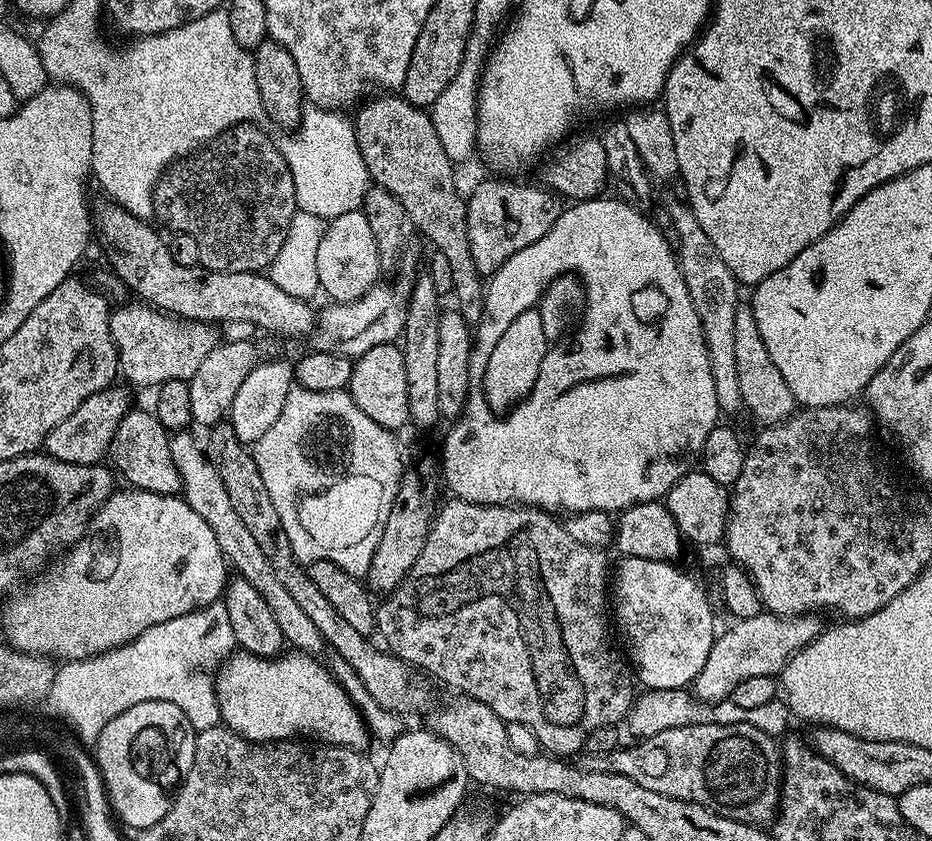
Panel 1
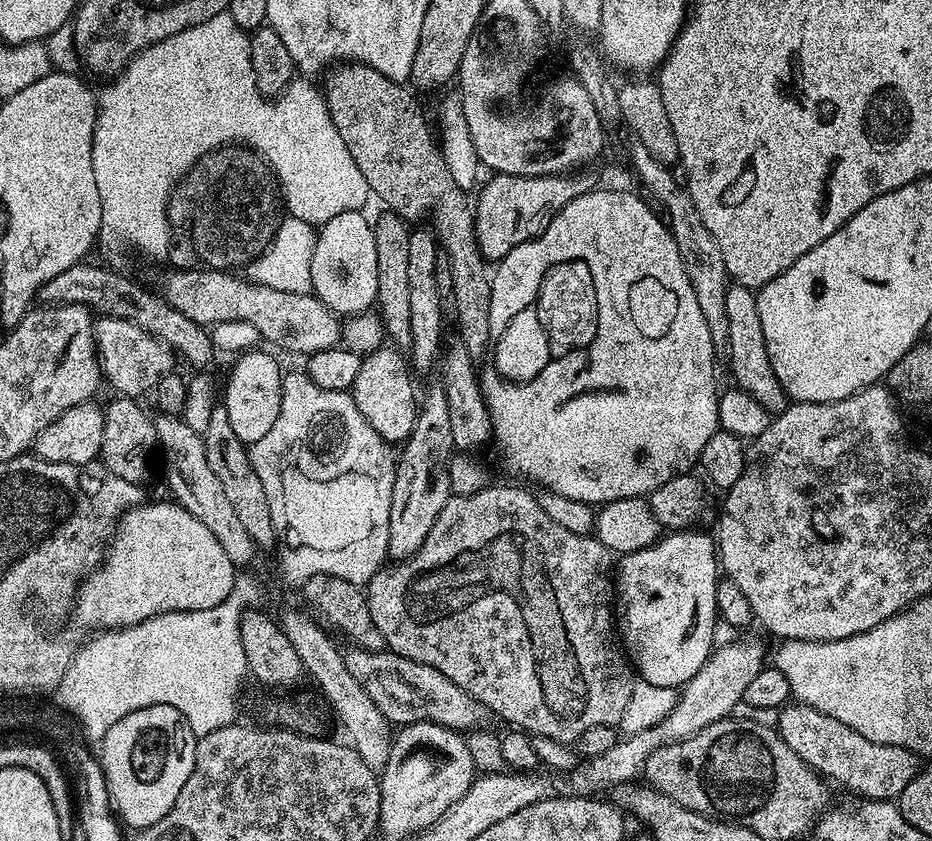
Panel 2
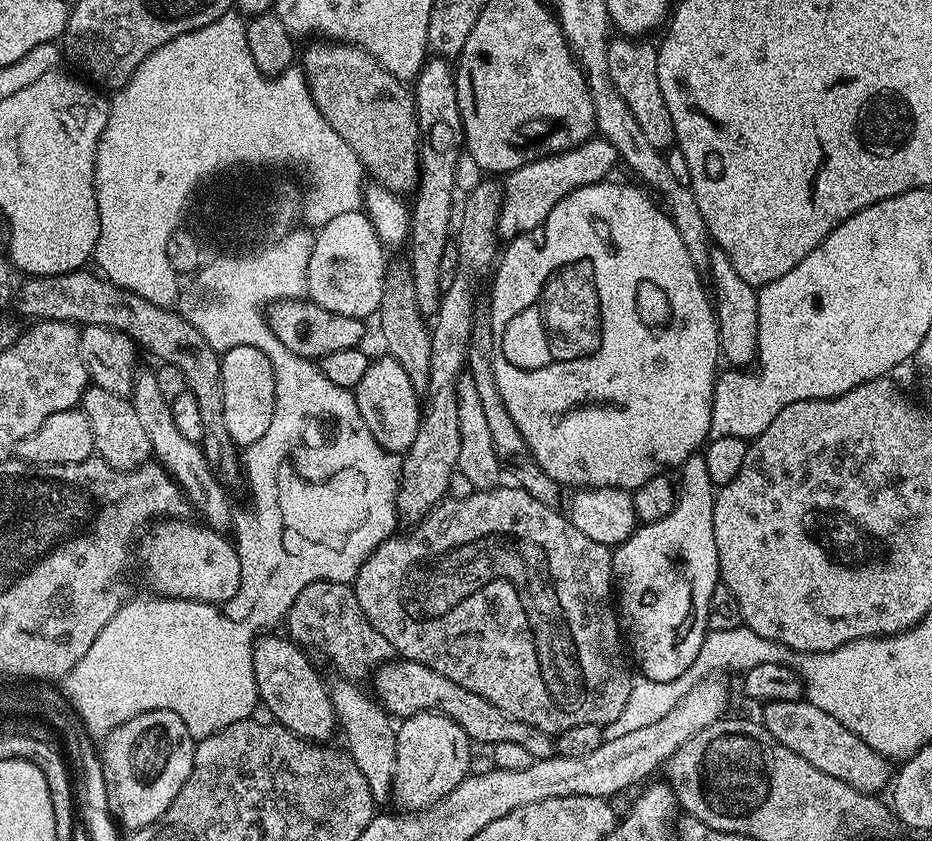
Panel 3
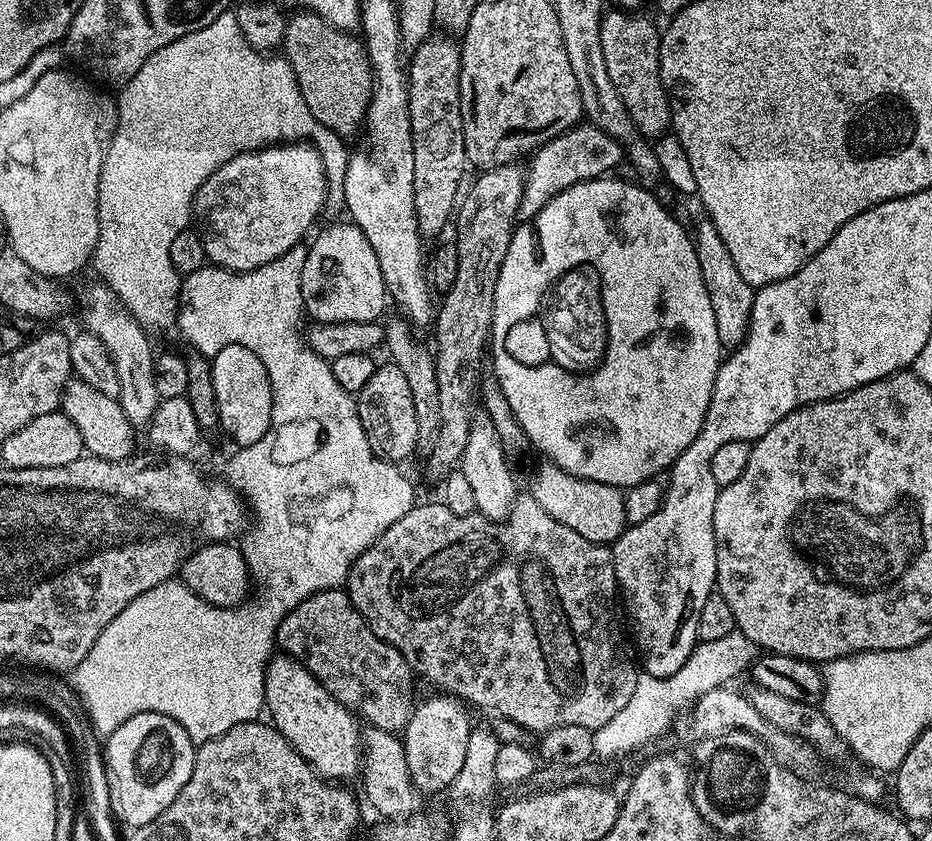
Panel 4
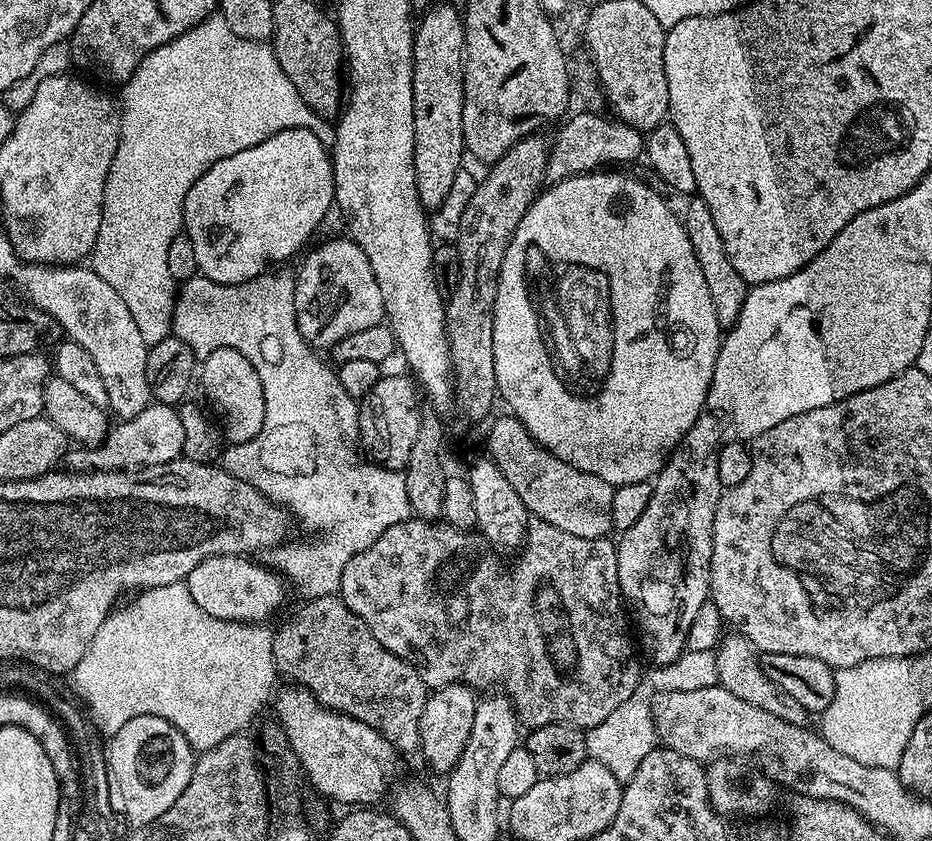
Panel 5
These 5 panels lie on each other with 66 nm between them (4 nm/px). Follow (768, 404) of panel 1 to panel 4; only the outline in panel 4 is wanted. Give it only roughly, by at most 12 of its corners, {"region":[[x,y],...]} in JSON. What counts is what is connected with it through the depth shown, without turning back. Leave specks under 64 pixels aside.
{"region":[[701,218],[691,233],[721,349],[746,338],[755,291],[722,234]]}

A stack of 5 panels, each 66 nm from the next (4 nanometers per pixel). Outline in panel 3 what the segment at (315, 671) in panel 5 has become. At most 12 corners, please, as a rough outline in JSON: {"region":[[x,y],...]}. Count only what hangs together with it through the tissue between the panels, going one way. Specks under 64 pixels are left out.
{"region":[[312,582],[287,635],[362,682],[396,656],[352,584]]}

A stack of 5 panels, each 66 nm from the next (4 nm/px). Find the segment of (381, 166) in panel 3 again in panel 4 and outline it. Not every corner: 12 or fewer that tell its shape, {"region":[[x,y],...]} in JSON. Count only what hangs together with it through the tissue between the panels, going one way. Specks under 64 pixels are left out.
{"region":[[293,11],[282,55],[310,114],[365,123],[372,67],[351,31]]}

